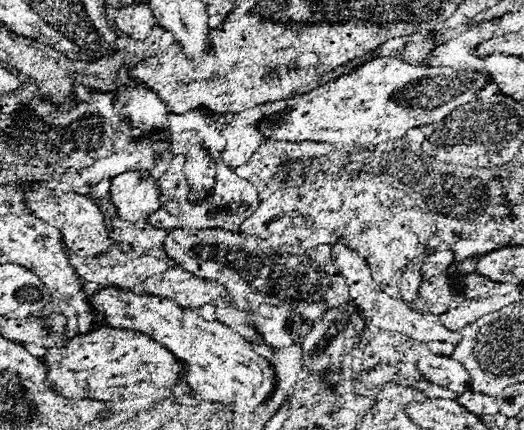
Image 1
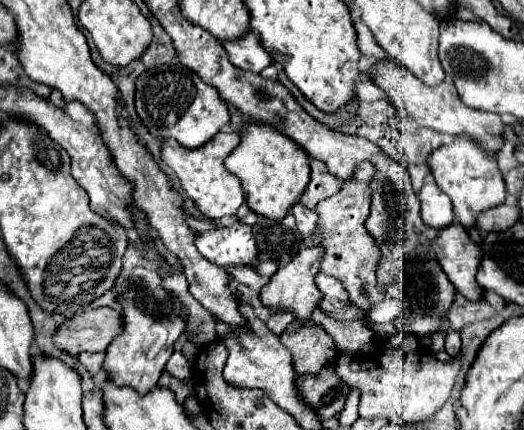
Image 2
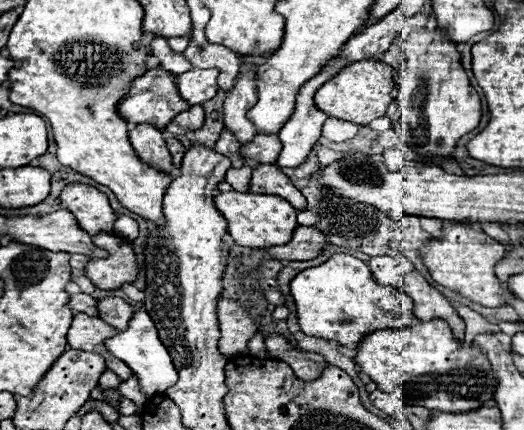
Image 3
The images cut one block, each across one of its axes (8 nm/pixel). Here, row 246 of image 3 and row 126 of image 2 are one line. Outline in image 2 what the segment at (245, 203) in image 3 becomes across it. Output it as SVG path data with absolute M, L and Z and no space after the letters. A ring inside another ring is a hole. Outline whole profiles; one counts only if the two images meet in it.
M252 122L242 130L238 148L226 158L224 164L230 172L240 176L242 186L248 194L248 208L272 220L282 220L290 212L292 204L300 200L310 182L308 154L300 146L296 146L294 140L278 132L276 128L260 122Z

